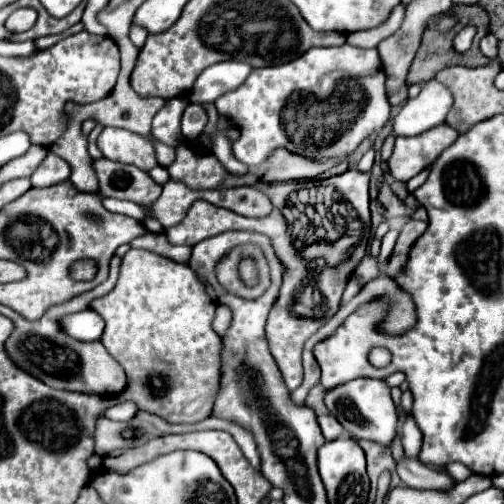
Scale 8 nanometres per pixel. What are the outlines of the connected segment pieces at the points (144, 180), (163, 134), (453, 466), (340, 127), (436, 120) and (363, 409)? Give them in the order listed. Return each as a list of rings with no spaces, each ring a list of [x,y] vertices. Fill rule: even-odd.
[[[93,159],[93,169],[97,173],[103,197],[127,199],[149,209],[161,195],[161,185],[157,185],[145,171],[137,169],[135,165]]]
[[[187,97],[167,99],[165,107],[153,119],[153,129],[151,129],[153,137],[171,147],[181,145],[185,139],[181,133],[181,113],[185,111],[185,105],[189,105]]]
[[[449,463],[445,469],[447,469],[447,473],[449,473],[455,481],[465,481],[465,479],[471,475],[471,471],[469,471],[465,465],[461,465],[461,463]]]
[[[347,43],[341,47],[313,47],[309,53],[289,63],[253,69],[253,73],[245,79],[245,85],[233,93],[223,93],[215,101],[215,107],[219,115],[239,127],[241,137],[232,143],[232,151],[235,159],[247,167],[261,165],[277,147],[285,147],[291,153],[313,159],[345,157],[353,153],[369,133],[383,127],[391,113],[385,93],[385,73],[377,49],[359,49]]]
[[[431,79],[423,85],[415,99],[407,99],[393,119],[393,133],[399,137],[419,135],[435,125],[441,125],[453,105],[451,93],[445,85]]]
[[[355,379],[349,383],[339,385],[337,389],[327,391],[325,405],[333,417],[355,437],[355,439],[369,439],[383,447],[391,447],[395,435],[397,435],[397,407],[391,399],[389,387],[385,381],[379,379]]]

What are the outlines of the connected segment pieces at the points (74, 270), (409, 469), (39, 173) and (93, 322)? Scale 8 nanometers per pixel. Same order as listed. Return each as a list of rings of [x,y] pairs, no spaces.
[[[75,261],[71,265],[69,275],[75,281],[89,281],[93,275],[97,275],[97,263],[95,261]]]
[[[403,459],[397,463],[397,473],[401,481],[413,489],[449,489],[449,485],[455,485],[455,481],[437,469],[425,467],[417,459]]]
[[[51,151],[31,175],[33,187],[51,187],[71,177],[71,165]]]
[[[85,309],[63,319],[63,329],[79,341],[97,341],[105,329],[105,321],[99,317],[97,311]]]

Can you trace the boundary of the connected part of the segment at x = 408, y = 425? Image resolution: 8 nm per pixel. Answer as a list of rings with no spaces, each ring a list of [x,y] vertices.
[[[407,415],[403,424],[401,425],[401,442],[405,455],[409,458],[417,458],[421,451],[421,431],[411,415]]]

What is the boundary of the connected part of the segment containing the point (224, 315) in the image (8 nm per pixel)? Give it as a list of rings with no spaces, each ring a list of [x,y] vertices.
[[[217,307],[217,315],[215,315],[215,321],[213,321],[213,329],[221,335],[221,333],[225,333],[227,329],[225,327],[229,327],[229,321],[231,321],[231,311],[227,309],[227,307]]]

